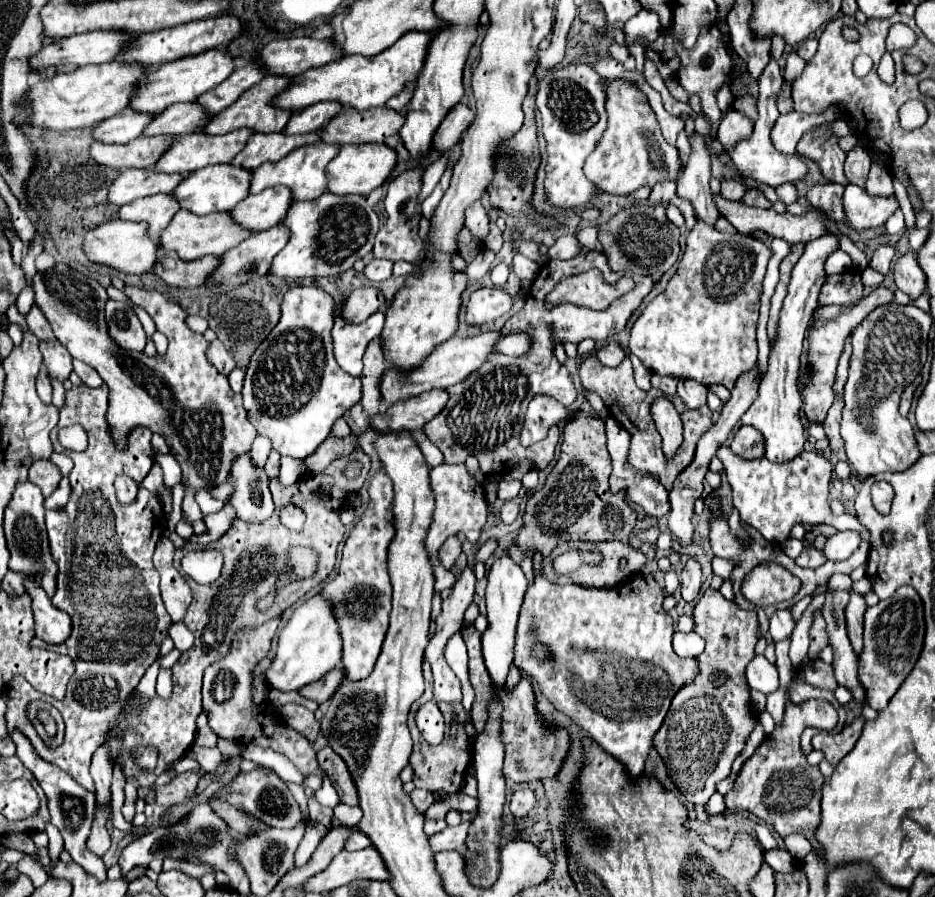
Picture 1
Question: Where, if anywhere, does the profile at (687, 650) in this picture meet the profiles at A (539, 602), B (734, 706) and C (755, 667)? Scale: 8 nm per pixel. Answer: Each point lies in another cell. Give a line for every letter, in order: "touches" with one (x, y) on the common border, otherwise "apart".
A: touches (676, 652)
B: touches (704, 641)
C: apart

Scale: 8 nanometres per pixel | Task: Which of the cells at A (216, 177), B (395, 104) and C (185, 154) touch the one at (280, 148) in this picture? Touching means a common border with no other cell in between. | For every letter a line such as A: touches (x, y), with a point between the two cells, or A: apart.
A: touches (241, 167)
B: apart
C: touches (242, 148)

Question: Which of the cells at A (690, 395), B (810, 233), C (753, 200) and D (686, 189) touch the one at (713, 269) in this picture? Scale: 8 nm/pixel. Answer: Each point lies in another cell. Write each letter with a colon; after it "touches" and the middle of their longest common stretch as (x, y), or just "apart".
A: touches (694, 380)
B: touches (743, 231)
C: apart
D: touches (705, 221)

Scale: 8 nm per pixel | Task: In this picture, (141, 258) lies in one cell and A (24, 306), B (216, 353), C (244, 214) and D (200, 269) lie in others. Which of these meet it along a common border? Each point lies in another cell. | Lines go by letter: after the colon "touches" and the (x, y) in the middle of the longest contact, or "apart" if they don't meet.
A: apart
B: apart
C: apart
D: touches (153, 263)

